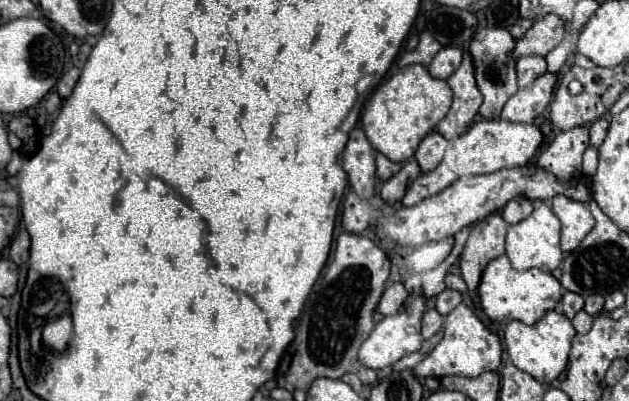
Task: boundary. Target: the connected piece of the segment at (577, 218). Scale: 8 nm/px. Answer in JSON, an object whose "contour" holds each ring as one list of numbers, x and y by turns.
{"contour":[[566,195,552,197,552,209,562,223,562,251,574,251,594,227,594,217,590,215,586,203,574,201]]}

